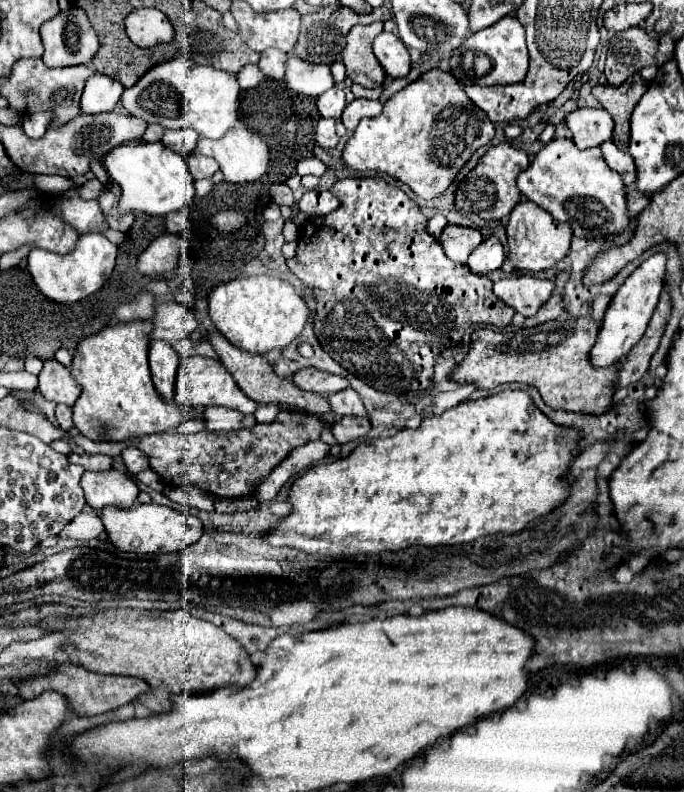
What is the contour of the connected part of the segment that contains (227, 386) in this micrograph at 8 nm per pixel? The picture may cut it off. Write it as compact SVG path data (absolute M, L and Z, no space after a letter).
M210 357L181 358L176 374L175 395L176 403L186 407L210 407L210 405L224 405L230 409L238 409L240 413L254 413L258 403L252 401L242 393L242 389L236 385L228 369L218 361Z

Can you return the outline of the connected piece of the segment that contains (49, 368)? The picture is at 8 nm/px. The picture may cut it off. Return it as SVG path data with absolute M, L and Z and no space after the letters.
M56 359L44 361L44 369L40 371L38 377L40 377L38 389L48 401L72 407L80 397L78 381L72 377L70 369L62 367Z

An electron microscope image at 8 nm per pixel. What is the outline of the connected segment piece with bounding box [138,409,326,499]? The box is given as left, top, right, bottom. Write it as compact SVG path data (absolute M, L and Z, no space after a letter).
M282 409L274 423L256 425L254 429L240 429L238 433L202 431L194 435L184 433L156 433L144 435L138 447L148 455L150 467L172 485L196 485L216 497L240 499L252 495L256 485L278 463L282 463L292 449L320 439L326 423L318 415L304 411Z

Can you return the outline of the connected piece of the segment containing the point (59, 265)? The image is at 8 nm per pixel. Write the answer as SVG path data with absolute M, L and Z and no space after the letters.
M102 233L80 235L76 247L66 255L58 255L42 247L34 247L28 255L28 269L34 283L48 299L54 299L58 303L76 303L96 293L104 285L104 281L112 275L114 263L116 263L116 245L110 243Z

